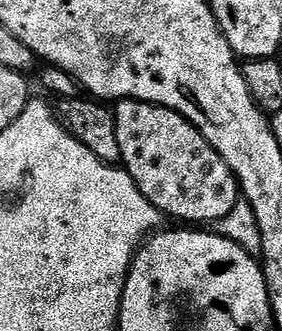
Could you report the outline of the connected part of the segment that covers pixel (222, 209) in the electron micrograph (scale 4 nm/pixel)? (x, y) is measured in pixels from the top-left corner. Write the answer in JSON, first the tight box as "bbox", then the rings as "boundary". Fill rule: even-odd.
{"bbox":[113,98,239,224],"boundary":[[[122,98],[116,103],[113,110],[115,116],[115,134],[119,136],[119,150],[121,152],[120,165],[129,173],[131,180],[155,204],[166,219],[178,218],[181,224],[205,224],[213,222],[219,224],[239,201],[239,183],[237,177],[231,172],[229,165],[207,144],[193,125],[190,124],[179,112],[166,106],[141,102],[137,98]]]}

